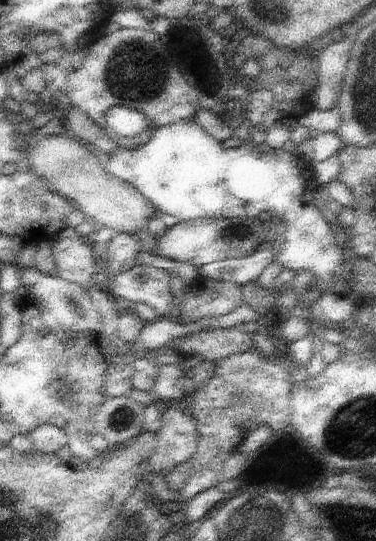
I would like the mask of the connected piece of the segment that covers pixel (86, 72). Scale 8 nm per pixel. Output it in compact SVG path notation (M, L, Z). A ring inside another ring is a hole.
M123 27L95 39L88 51L82 66L69 76L67 90L74 106L85 112L111 140L115 140L118 148L137 148L145 144L157 128L196 117L200 106L197 93L185 80L155 31ZM117 105L143 112L149 118L151 128L131 137L119 134L107 124L107 112Z

